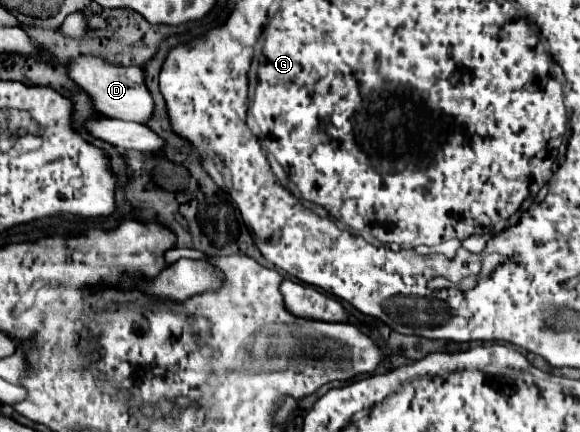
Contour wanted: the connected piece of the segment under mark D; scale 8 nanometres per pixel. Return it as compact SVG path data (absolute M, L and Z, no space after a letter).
M80 55L78 59L72 59L66 63L66 75L88 95L88 99L92 101L92 107L100 115L122 119L122 121L148 123L154 109L154 101L146 89L140 67L118 67L94 55Z

